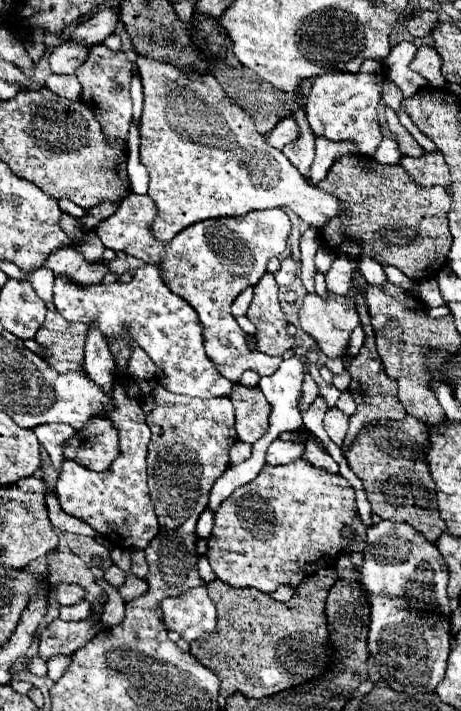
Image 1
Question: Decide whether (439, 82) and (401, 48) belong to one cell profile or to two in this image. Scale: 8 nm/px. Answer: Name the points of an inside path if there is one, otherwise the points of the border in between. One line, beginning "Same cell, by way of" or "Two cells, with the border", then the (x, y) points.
Two cells, with the border (417, 49), (415, 58), (413, 59), (413, 62), (409, 65), (409, 67), (414, 72), (420, 74), (420, 76), (423, 76), (427, 80), (427, 85)

